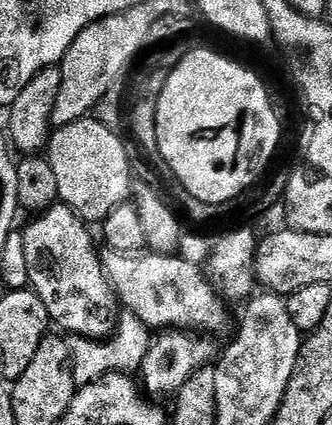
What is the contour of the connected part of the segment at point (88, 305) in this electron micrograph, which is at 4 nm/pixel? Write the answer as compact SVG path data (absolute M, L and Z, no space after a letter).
M55 204L29 220L31 222L22 230L30 273L29 285L38 293L40 300L44 300L44 308L48 308L51 323L55 327L63 326L71 335L82 338L110 338L119 324L120 301L106 269L102 266L102 254L94 247L94 238L90 235L91 227L70 207L61 204Z

